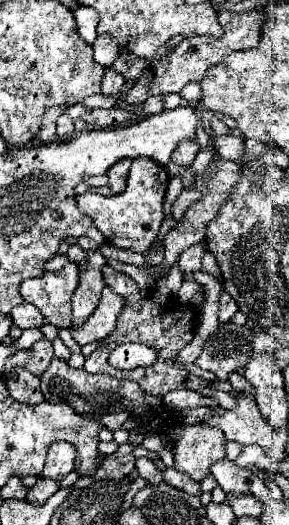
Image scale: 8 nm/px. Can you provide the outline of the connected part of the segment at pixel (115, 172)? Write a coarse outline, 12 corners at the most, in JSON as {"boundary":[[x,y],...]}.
{"boundary":[[130,158],[118,162],[106,172],[108,188],[114,194],[126,188]]}

